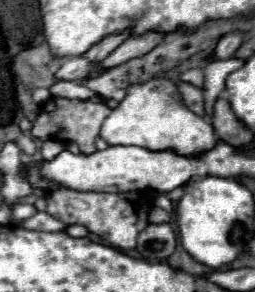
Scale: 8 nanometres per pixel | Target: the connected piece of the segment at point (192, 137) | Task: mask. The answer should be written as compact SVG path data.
M158 77L144 85L128 87L124 101L104 119L100 137L108 145L142 145L144 149L170 149L182 157L200 157L218 143L214 127L184 103L174 81Z

